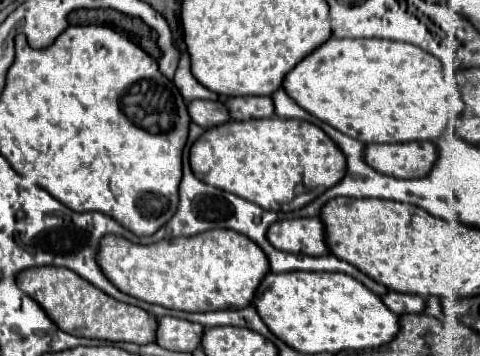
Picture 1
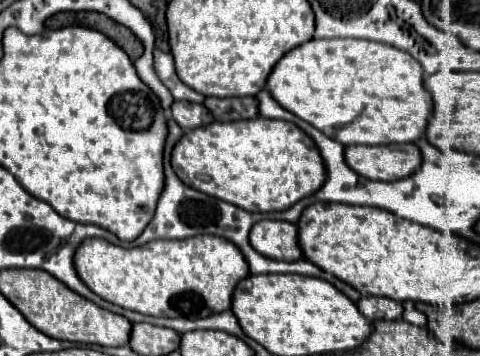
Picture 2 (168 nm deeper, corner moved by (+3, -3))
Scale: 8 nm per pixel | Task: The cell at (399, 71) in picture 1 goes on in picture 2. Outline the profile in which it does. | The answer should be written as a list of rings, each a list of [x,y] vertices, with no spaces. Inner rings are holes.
[[[311,39],[285,53],[267,77],[271,97],[289,113],[311,123],[323,135],[343,145],[389,145],[417,141],[431,113],[431,97],[423,87],[421,65],[405,51],[381,41],[365,39]]]

